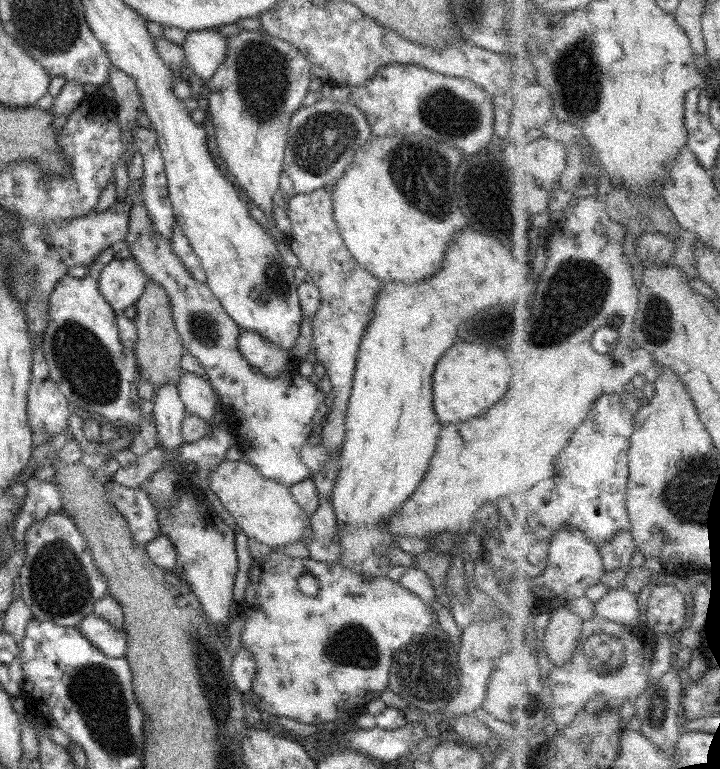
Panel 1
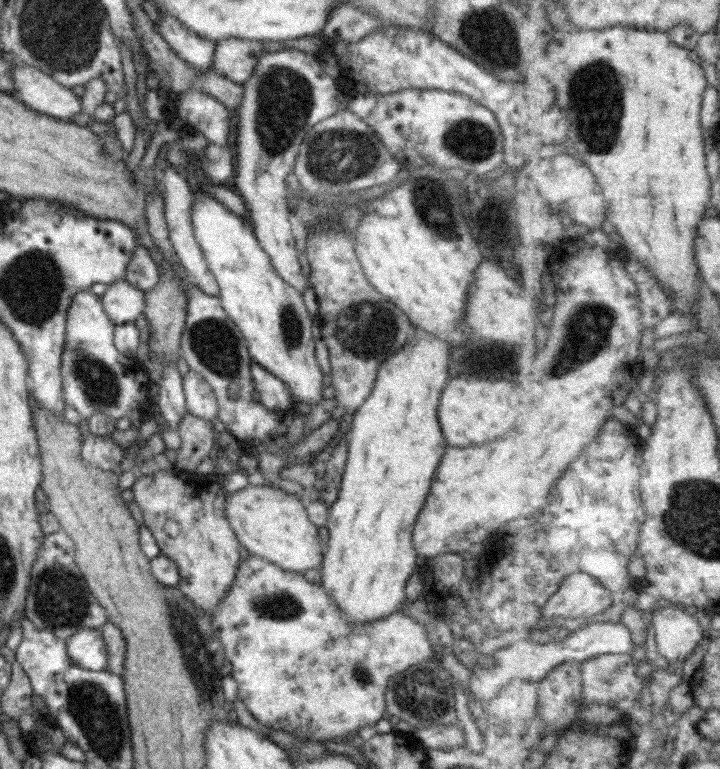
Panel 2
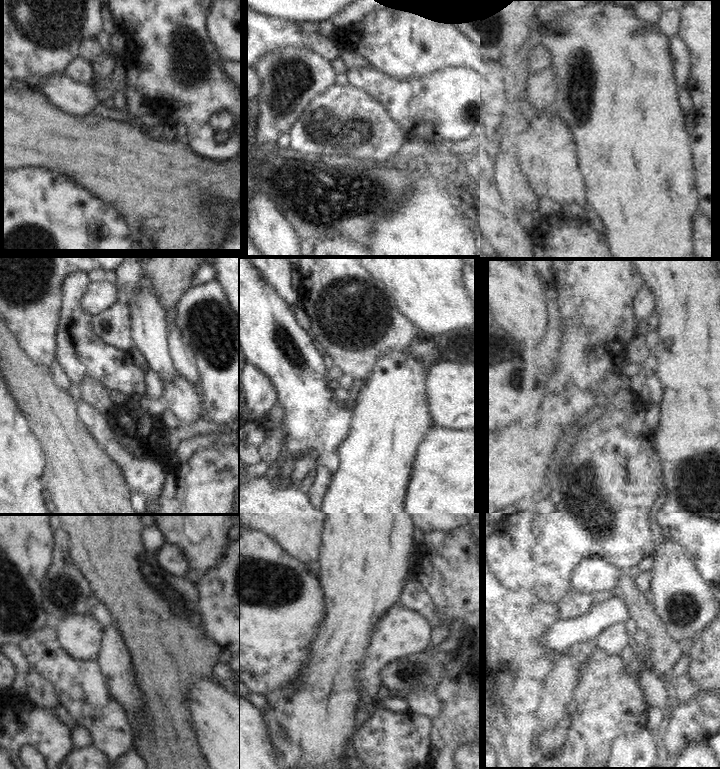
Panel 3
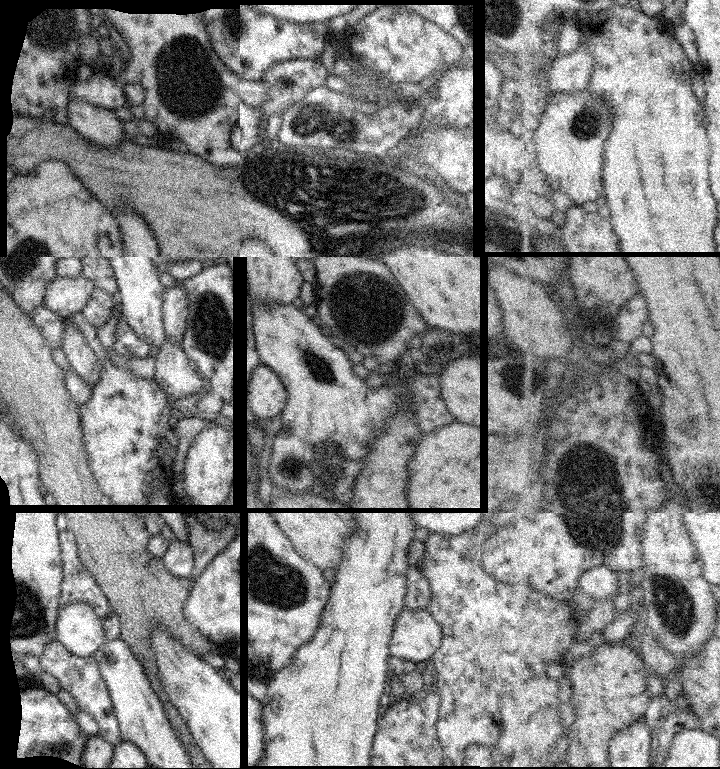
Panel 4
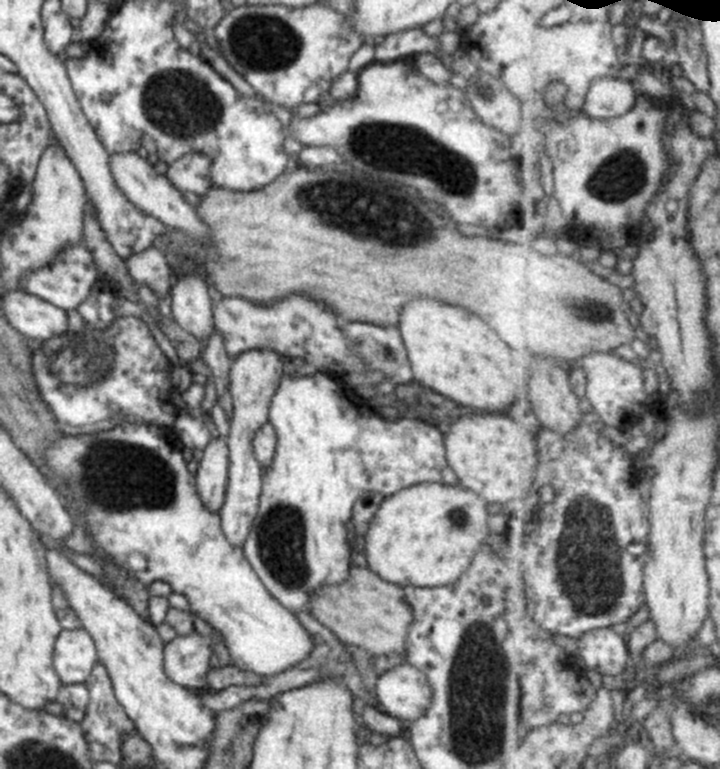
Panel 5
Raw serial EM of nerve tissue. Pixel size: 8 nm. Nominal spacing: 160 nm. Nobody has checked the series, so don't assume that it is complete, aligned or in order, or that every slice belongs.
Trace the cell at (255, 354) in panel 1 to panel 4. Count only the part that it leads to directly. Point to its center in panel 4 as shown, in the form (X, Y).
(266, 397)

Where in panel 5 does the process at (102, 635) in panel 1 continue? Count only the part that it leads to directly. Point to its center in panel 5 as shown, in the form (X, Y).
(74, 656)

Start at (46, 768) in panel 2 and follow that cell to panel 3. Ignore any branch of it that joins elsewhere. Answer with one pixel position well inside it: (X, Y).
(84, 768)

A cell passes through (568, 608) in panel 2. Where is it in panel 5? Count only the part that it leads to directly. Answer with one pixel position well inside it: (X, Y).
(606, 652)

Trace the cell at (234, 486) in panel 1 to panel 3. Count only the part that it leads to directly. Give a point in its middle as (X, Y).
(290, 516)

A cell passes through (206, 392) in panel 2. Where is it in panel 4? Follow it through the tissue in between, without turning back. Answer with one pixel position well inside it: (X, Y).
(174, 303)

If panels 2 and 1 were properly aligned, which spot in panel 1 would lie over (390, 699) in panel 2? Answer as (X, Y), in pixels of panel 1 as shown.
(392, 678)

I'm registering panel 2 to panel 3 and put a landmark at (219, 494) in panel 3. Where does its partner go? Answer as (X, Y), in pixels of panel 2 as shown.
(224, 510)

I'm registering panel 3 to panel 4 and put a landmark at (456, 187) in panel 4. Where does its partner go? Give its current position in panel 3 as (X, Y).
(470, 180)

